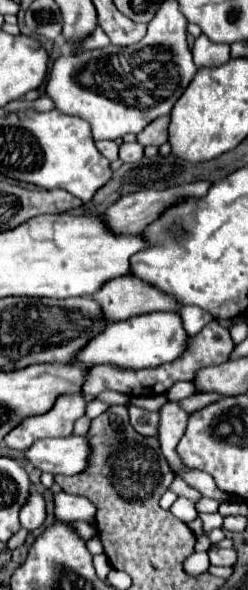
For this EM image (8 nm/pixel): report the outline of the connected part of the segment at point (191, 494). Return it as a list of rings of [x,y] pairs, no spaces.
[[[182,479],[172,481],[170,491],[172,491],[172,493],[176,493],[176,495],[184,495],[184,497],[188,497],[188,499],[192,499],[192,501],[198,501],[198,499],[200,499],[200,493],[198,493],[196,489],[192,489],[190,485],[186,485]]]

